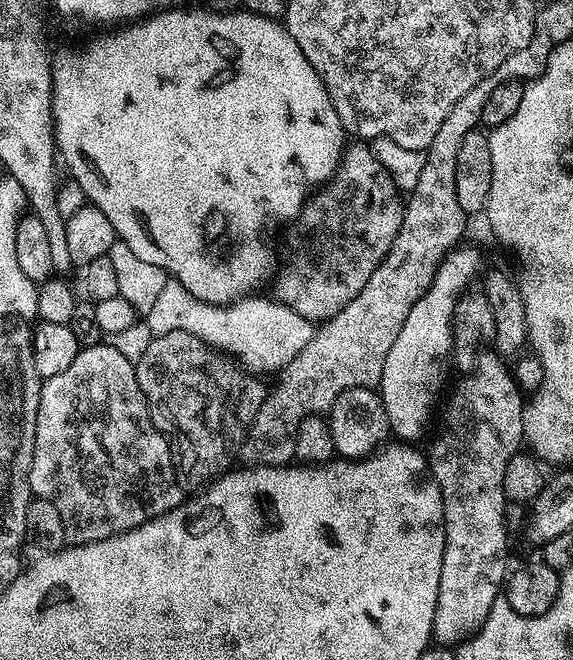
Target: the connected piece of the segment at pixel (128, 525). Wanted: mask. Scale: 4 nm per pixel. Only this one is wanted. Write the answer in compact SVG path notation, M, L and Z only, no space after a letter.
M101 342L89 348L81 348L78 358L74 358L74 362L70 362L69 368L62 370L62 374L54 374L54 378L41 383L38 422L34 434L34 462L30 470L30 486L32 487L33 497L49 500L54 502L54 506L58 506L58 514L62 514L62 526L66 530L66 541L72 546L98 542L123 532L129 532L146 522L159 520L162 514L175 512L176 508L184 503L186 493L181 488L180 483L176 481L176 468L172 464L172 451L168 445L168 439L154 426L148 403L138 386L135 363L131 359L128 361L118 349L111 348L107 342Z

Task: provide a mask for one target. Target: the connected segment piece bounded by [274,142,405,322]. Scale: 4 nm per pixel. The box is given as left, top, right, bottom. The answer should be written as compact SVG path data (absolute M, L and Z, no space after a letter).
M356 142L356 145L345 147L344 158L335 176L319 190L313 191L304 208L294 221L296 227L296 245L292 248L292 257L288 265L275 277L275 299L281 304L290 306L295 312L313 322L328 320L346 302L358 298L358 290L370 282L370 274L378 270L378 266L386 258L394 238L404 221L405 201L396 197L396 184L384 164L371 152L369 145Z

